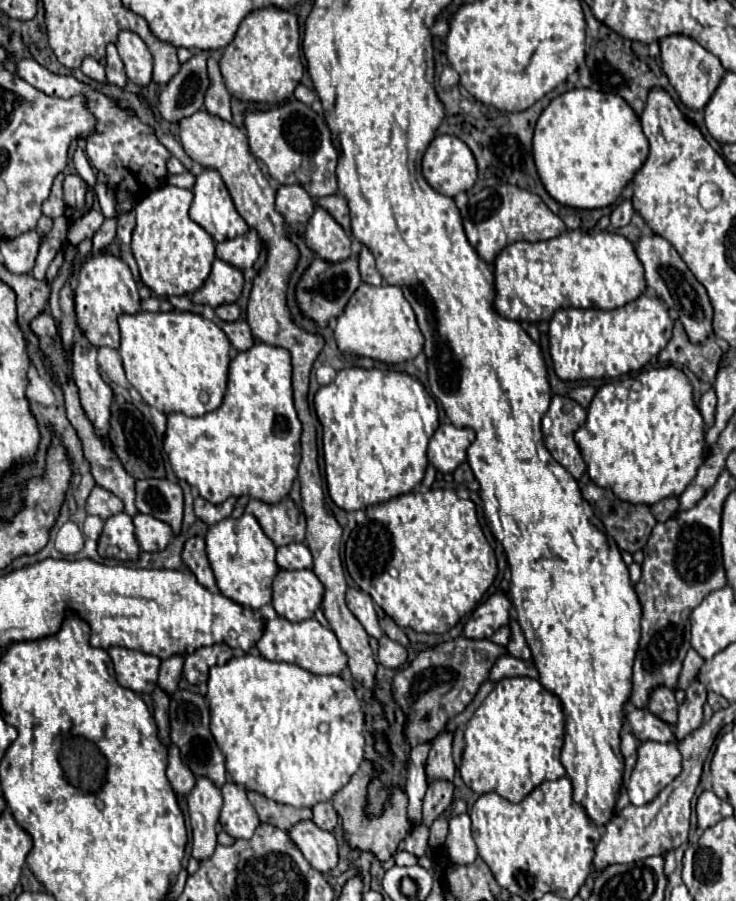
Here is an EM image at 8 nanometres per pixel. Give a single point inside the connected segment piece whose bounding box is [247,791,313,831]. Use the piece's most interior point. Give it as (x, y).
(282, 816)

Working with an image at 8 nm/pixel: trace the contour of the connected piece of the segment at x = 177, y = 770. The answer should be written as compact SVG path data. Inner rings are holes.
M175 745L169 747L169 765L167 765L167 779L177 795L187 797L195 787L195 775L191 769L179 759L179 749Z

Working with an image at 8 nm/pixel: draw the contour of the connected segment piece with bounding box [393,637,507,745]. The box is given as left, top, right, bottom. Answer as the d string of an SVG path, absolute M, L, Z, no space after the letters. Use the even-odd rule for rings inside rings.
M459 637L419 653L415 661L397 671L393 677L393 693L397 705L407 713L405 729L409 743L417 745L437 737L445 723L473 701L477 689L483 681L487 681L493 663L501 655L507 655L507 649L489 639L475 641Z

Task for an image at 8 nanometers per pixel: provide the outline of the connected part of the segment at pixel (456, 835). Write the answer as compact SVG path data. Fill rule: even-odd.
M457 815L449 821L443 853L453 865L469 865L477 859L477 845L473 841L471 819L467 815Z

